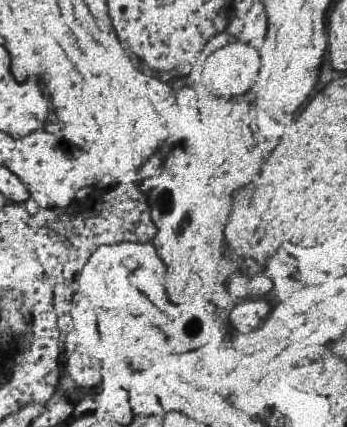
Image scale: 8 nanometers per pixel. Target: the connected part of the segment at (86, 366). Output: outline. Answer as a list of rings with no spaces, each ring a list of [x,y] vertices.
[[[79,348],[71,352],[65,370],[81,388],[93,388],[101,382],[101,362],[89,358]]]

